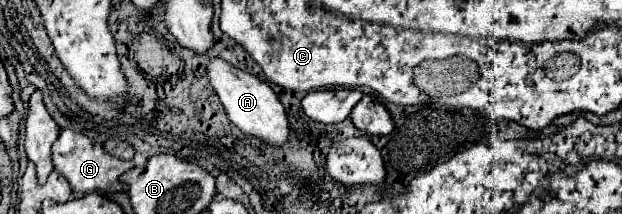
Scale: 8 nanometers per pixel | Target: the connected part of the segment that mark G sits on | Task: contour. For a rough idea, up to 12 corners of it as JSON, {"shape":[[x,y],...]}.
{"shape":[[61,130],[53,164],[75,192],[123,192],[119,160],[85,134]]}

